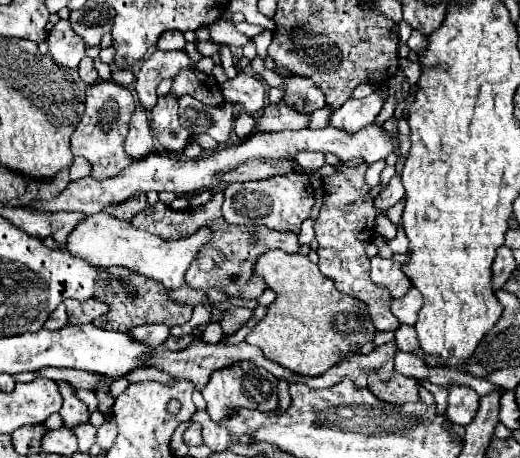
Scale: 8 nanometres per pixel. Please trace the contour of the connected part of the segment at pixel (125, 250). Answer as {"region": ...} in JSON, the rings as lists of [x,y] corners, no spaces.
{"region":[[[102,211],[102,213],[96,213],[96,215],[82,219],[72,229],[72,233],[68,235],[68,241],[66,241],[66,249],[72,255],[76,255],[76,257],[80,257],[80,259],[84,259],[96,267],[122,265],[122,267],[134,269],[146,277],[162,281],[164,287],[172,291],[174,301],[196,305],[196,303],[206,303],[206,297],[200,291],[192,291],[184,283],[184,276],[190,263],[192,263],[192,259],[196,259],[200,247],[204,247],[204,243],[208,243],[208,239],[212,239],[212,231],[208,231],[208,227],[200,227],[200,231],[196,231],[194,235],[190,235],[186,239],[164,241],[156,235],[150,235],[146,231],[132,227],[128,221],[122,221],[122,219]]]}

